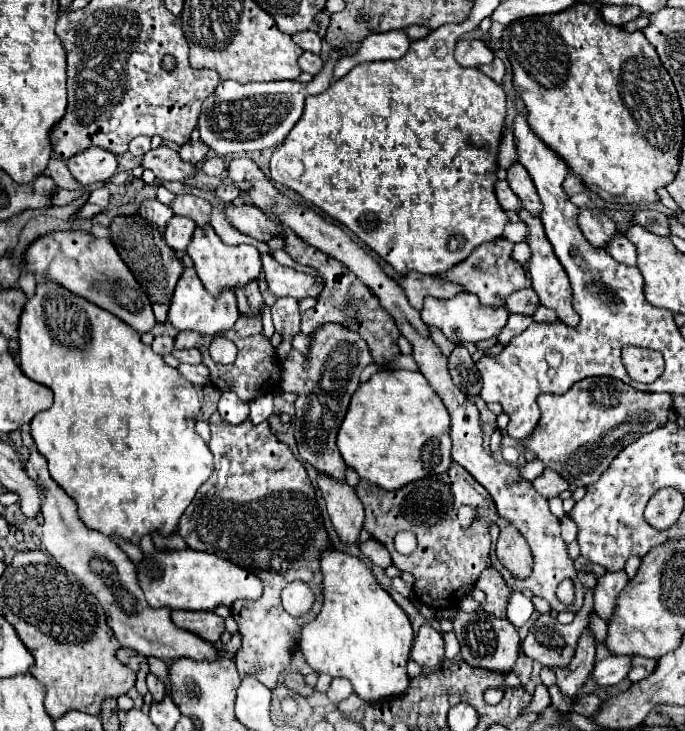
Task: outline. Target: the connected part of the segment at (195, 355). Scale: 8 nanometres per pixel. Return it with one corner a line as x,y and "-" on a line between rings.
174,350
172,356
176,356
180,362
188,362
188,364
198,364
198,362
202,362
200,352
196,352
196,350

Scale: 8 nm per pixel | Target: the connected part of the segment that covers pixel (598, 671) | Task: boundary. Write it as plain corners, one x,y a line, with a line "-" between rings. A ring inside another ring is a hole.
608,656
606,660
600,660
594,664
594,680
600,686
610,686
610,684
618,684
624,678
628,678
632,658
630,656

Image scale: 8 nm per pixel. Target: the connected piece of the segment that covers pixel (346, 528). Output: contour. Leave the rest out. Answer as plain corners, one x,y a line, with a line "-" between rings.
318,474
318,488
326,500
330,520
342,542
356,542
364,522
364,508
352,486

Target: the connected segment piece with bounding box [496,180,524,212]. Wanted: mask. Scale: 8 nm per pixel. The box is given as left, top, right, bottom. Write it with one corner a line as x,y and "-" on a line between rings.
498,180
496,182
496,196
498,196
498,202
504,210
514,210
514,212
520,212
524,206
520,204
520,198
512,192
512,188
508,186
506,180

